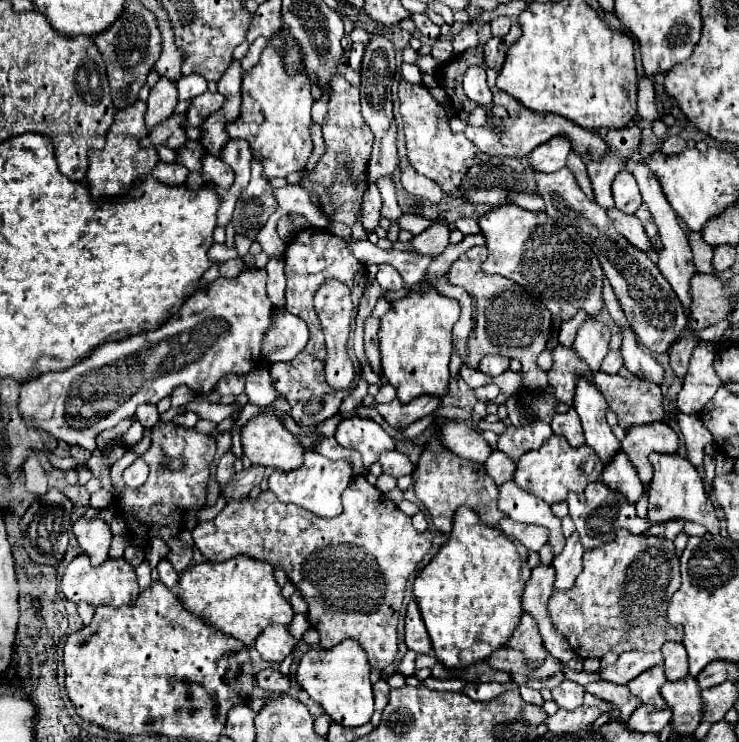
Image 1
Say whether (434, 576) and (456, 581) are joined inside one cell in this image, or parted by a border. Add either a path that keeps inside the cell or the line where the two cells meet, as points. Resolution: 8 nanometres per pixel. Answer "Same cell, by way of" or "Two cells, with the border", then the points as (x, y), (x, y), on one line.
Same cell, by way of (443, 577)

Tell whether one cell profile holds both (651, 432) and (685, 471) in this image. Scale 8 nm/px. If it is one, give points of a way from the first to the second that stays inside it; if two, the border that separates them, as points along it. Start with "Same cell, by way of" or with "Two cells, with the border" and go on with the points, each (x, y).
Two cells, with the border (649, 484), (653, 477), (653, 467), (648, 457), (655, 452), (667, 454), (674, 454), (678, 452)

